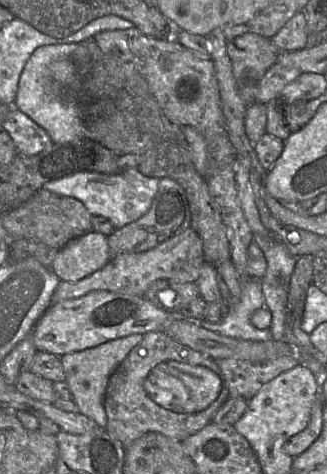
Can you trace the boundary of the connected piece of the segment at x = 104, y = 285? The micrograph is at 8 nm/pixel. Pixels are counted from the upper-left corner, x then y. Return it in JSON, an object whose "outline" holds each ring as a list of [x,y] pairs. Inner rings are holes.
{"outline":[[[190,227],[144,252],[123,253],[112,257],[106,266],[80,281],[61,282],[54,292],[52,303],[79,298],[95,291],[144,296],[149,286],[159,279],[196,282],[204,263],[201,238]]]}

